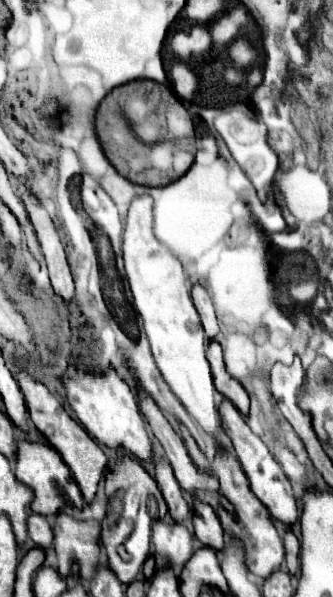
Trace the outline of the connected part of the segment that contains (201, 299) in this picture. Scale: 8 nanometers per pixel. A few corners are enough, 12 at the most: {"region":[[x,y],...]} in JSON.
{"region":[[192,288],[194,306],[202,318],[208,340],[218,334],[218,322],[208,292]]}

